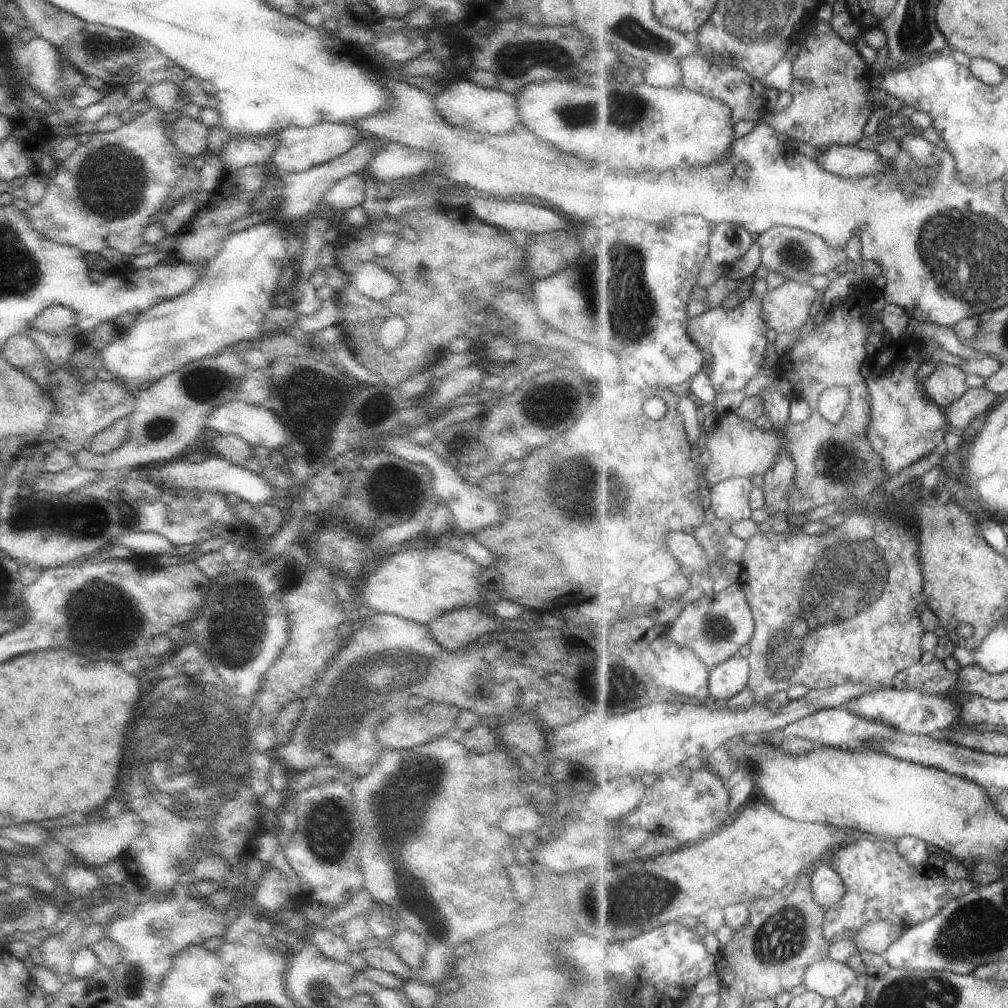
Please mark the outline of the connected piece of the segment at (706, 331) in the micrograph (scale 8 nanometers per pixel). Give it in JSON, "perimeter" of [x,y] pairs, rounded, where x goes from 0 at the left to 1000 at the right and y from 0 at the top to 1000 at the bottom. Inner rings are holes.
{"perimeter":[[[745,292],[726,307],[717,307],[717,305],[706,306],[686,316],[685,334],[689,341],[696,347],[702,347],[707,353],[708,369],[705,373],[706,382],[713,389],[731,389],[736,387],[741,389],[744,386],[747,376],[747,355],[753,351],[753,359],[759,359],[761,355],[761,331],[763,331],[764,321],[758,316],[757,312],[757,294]]]}

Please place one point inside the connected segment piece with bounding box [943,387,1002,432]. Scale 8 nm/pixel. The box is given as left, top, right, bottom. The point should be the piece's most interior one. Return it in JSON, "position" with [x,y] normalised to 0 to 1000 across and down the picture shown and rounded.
{"position":[971,398]}

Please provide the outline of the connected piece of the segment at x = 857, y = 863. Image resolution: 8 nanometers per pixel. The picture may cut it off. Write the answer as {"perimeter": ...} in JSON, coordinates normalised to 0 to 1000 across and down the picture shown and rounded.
{"perimeter":[[[858,828],[850,835],[838,837],[836,841],[830,841],[824,851],[824,859],[832,869],[836,869],[836,875],[840,877],[840,889],[827,897],[819,907],[818,929],[824,936],[834,932],[846,932],[847,929],[868,911],[884,913],[886,917],[902,921],[903,919],[915,916],[917,913],[926,911],[932,904],[935,904],[944,893],[950,892],[965,881],[969,880],[966,873],[943,873],[937,862],[930,861],[918,856],[916,859],[908,860],[901,853],[898,853],[891,843],[889,833],[872,832]]]}

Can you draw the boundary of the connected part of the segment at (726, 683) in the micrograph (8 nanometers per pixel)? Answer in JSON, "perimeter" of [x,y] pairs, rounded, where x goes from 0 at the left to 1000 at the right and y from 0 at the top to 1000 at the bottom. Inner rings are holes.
{"perimeter":[[[729,650],[706,663],[703,672],[703,687],[711,696],[720,696],[742,682],[745,662],[742,652]]]}

